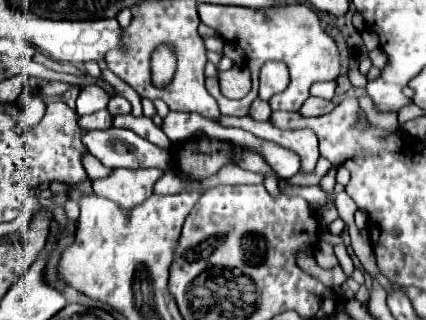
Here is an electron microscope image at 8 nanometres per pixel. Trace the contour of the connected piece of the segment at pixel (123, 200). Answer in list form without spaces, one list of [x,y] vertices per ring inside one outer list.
[[[113,169],[113,173],[109,177],[93,179],[93,191],[101,197],[115,201],[121,209],[129,211],[129,209],[137,207],[139,201],[145,201],[153,193],[153,185],[159,181],[161,175],[163,173],[159,173],[159,169]]]

